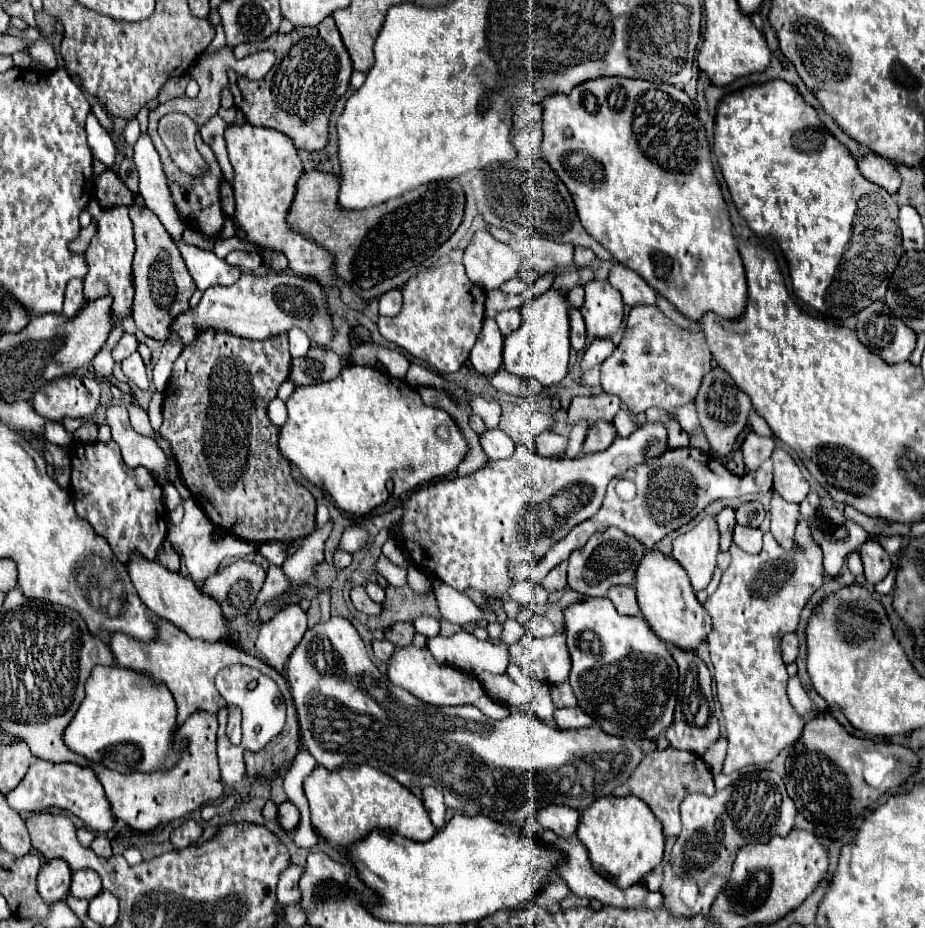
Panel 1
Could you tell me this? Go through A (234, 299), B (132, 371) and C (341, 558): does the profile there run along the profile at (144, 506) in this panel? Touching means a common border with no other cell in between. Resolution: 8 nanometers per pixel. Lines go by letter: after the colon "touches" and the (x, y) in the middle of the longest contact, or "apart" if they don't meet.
A: apart
B: apart
C: apart

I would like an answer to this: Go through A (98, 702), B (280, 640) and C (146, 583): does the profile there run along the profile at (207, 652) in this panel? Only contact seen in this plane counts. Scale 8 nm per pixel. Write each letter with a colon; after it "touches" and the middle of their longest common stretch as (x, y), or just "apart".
A: touches (154, 684)
B: touches (271, 666)
C: touches (190, 635)

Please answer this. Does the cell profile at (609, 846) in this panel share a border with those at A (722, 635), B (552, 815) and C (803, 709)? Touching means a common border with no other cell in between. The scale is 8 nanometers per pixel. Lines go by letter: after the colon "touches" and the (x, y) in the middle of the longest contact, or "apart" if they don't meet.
A: apart
B: touches (577, 822)
C: apart

